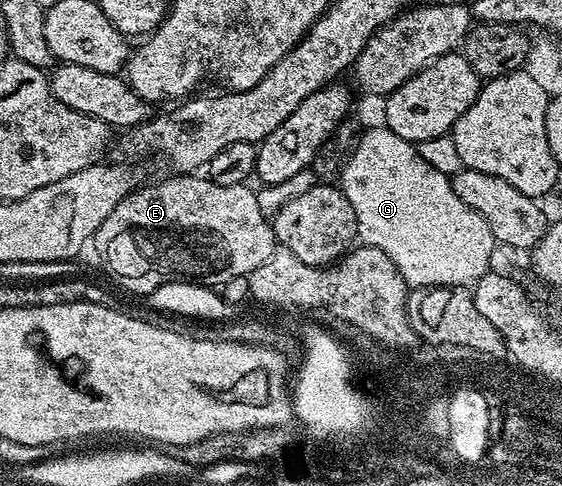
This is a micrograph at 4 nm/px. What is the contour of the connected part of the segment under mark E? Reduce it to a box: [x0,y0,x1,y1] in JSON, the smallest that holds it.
[91,173,275,297]

